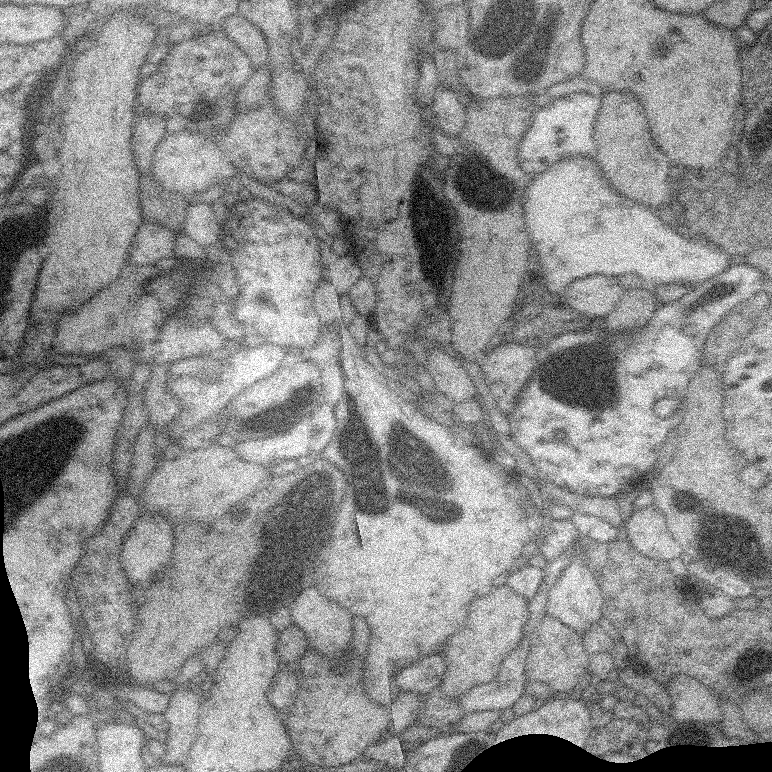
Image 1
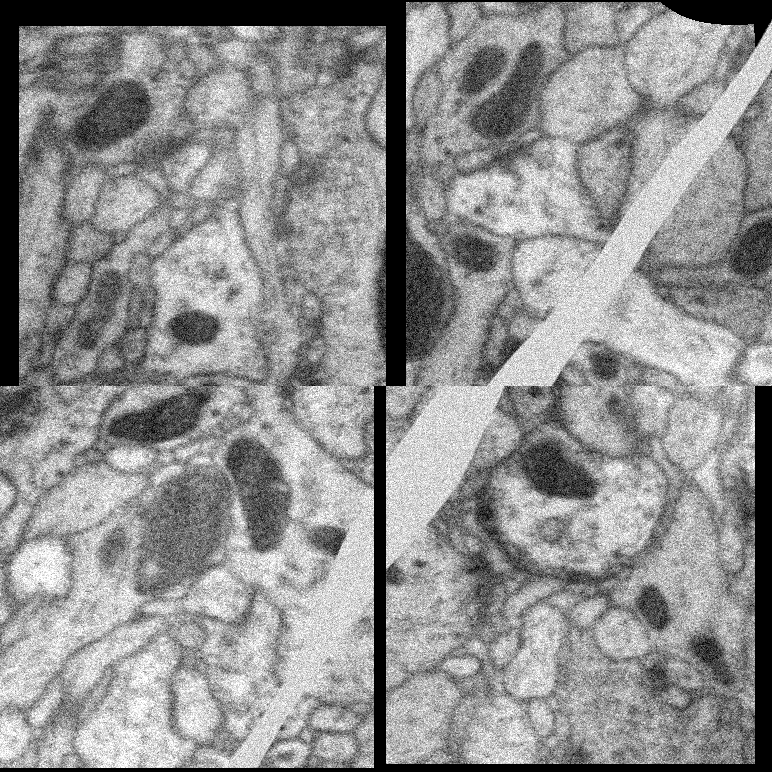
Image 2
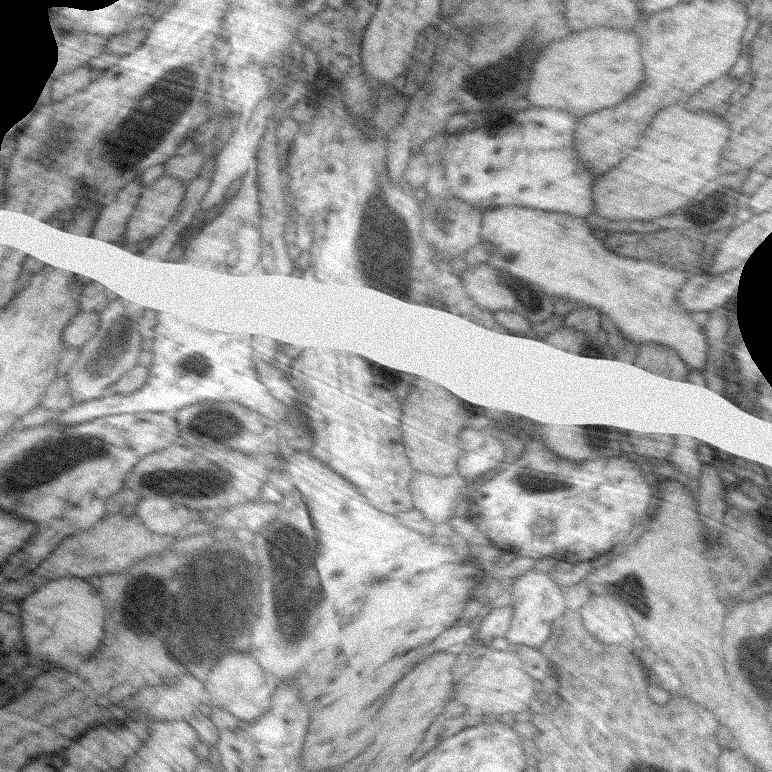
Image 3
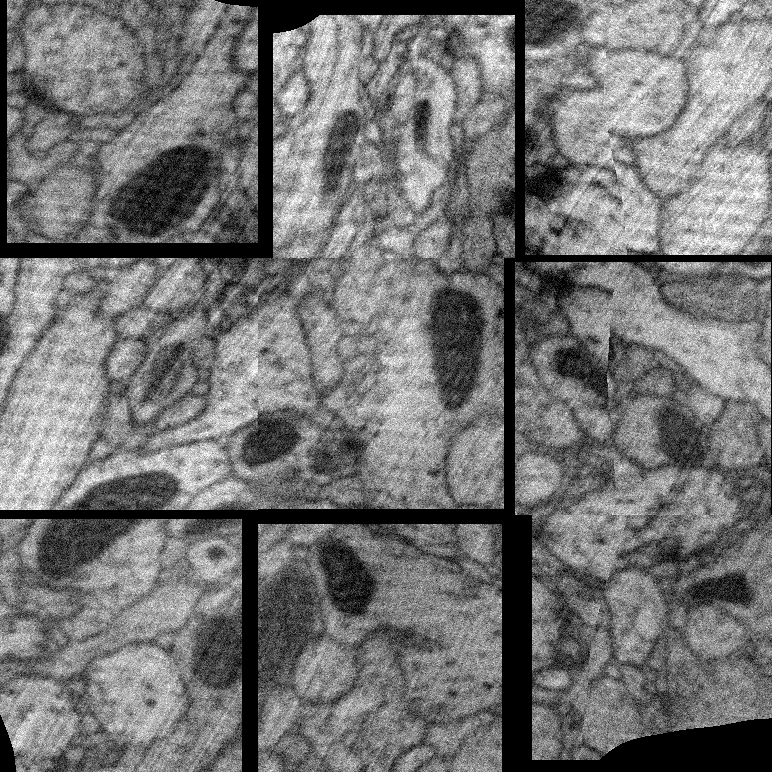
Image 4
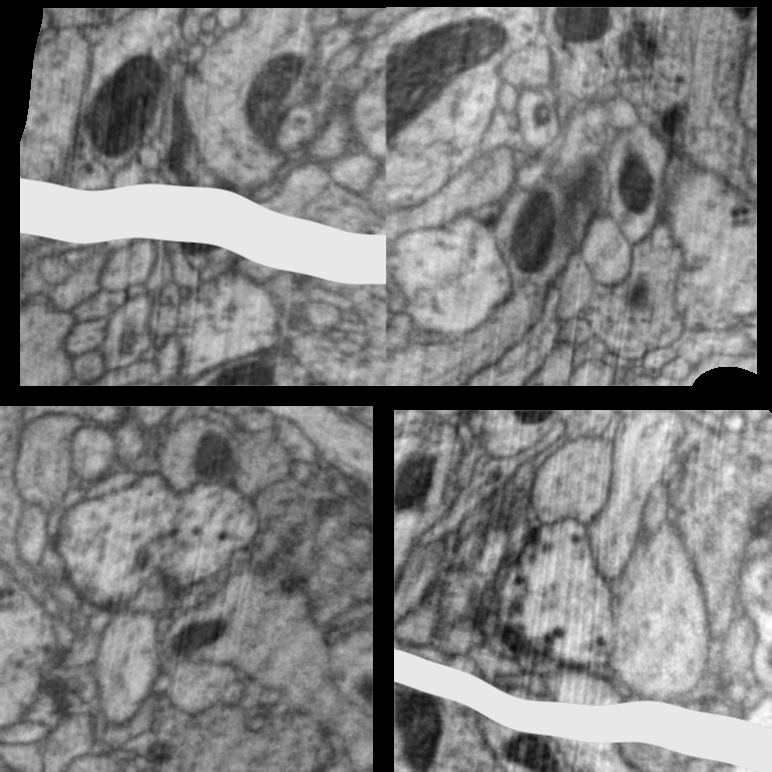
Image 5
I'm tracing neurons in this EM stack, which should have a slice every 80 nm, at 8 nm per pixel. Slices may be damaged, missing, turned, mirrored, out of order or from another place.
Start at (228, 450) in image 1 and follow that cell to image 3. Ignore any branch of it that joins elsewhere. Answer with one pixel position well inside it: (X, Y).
(120, 540)

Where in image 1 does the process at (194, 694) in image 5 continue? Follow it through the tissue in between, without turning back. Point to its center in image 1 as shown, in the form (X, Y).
(648, 532)

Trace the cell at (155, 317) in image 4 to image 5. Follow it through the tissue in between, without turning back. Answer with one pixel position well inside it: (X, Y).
(105, 304)

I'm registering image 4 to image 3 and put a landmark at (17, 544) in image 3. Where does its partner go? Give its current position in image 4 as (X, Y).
(83, 610)

